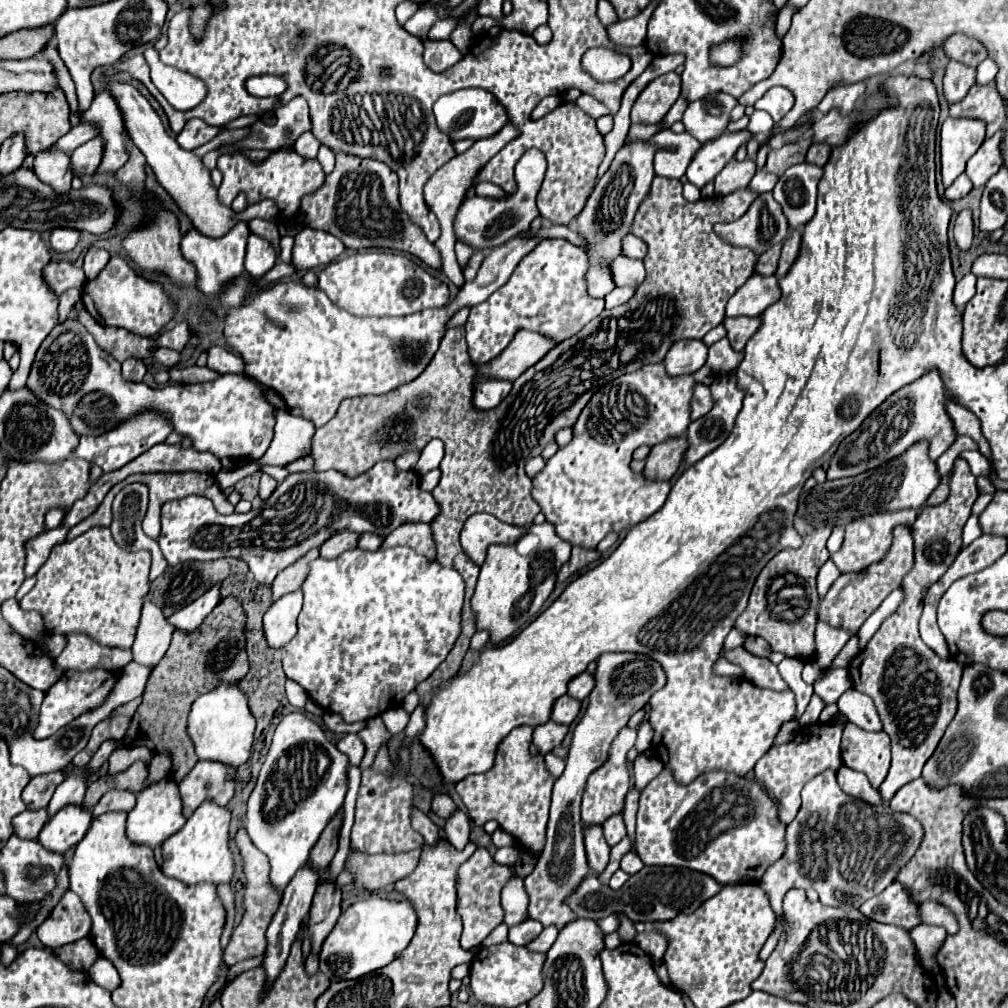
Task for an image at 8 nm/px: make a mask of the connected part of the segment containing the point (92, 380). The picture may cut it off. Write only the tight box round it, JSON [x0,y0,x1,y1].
[27,318,275,458]

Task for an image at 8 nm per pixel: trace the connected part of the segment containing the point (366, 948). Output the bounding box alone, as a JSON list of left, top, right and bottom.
[319,896,417,982]

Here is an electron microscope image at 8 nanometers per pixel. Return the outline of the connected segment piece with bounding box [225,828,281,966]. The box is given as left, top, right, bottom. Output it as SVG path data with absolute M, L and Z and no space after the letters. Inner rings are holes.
M241 828L235 836L237 840L237 846L241 850L241 856L243 856L243 870L245 870L245 878L247 878L247 886L245 886L245 914L243 914L243 920L241 924L235 928L233 932L233 938L229 942L229 946L225 948L225 962L229 966L237 964L239 958L239 952L241 954L263 954L265 948L267 948L267 940L265 940L265 930L269 926L269 920L273 920L279 904L281 904L281 892L277 892L271 884L269 884L269 860L263 852L259 852L253 842L249 840L247 832Z

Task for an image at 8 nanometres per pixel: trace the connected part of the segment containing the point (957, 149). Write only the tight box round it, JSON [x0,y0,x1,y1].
[941,118,985,188]

